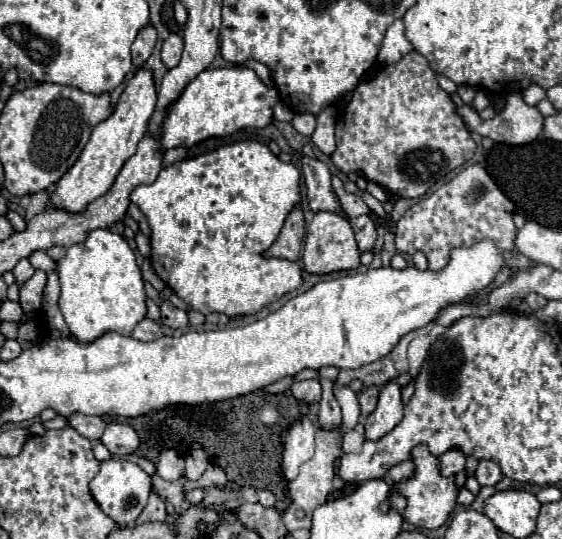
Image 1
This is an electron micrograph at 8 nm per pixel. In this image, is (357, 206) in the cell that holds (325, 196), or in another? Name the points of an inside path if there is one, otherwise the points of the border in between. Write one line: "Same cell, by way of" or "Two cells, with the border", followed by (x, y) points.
Two cells, with the border (332, 175), (333, 188), (337, 193), (338, 199), (340, 200), (343, 210), (348, 214), (348, 219)

